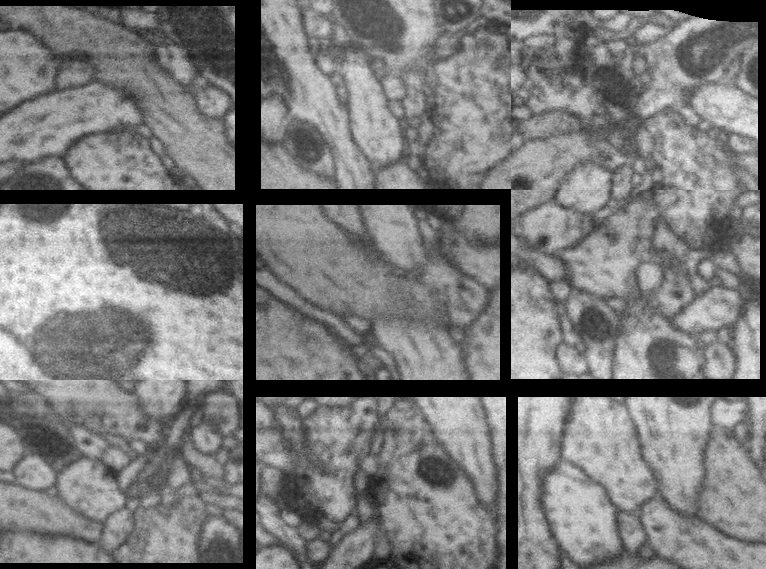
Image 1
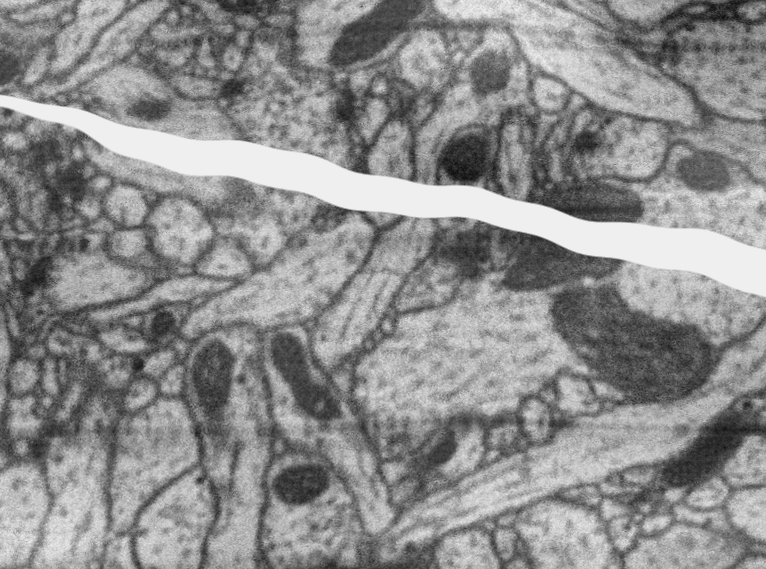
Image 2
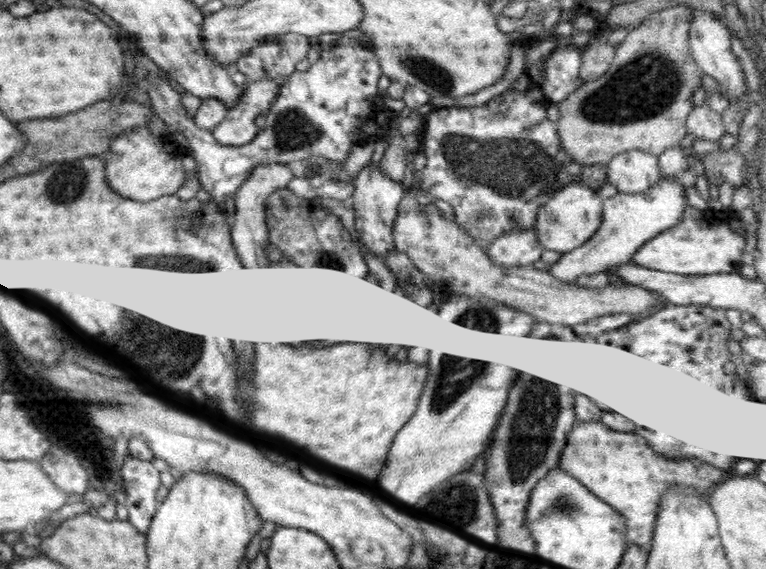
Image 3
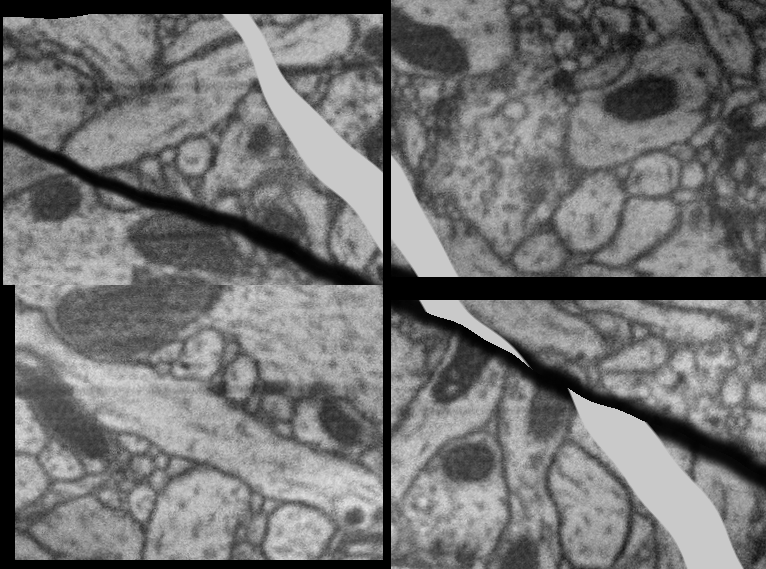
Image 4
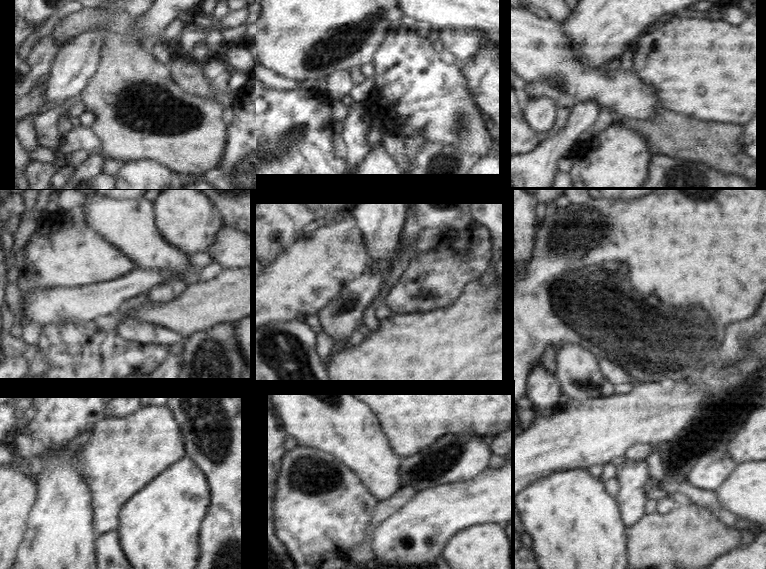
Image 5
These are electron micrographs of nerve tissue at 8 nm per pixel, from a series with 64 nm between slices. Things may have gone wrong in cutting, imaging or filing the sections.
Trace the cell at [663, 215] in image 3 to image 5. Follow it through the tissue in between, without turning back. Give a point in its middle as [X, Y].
[128, 225]

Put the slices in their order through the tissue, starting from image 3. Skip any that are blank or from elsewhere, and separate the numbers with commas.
3, 5, 4, 2, 1

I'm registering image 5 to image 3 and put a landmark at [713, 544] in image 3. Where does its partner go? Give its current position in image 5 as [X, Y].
[29, 541]

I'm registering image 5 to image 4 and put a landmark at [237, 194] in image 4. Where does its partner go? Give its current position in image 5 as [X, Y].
[490, 129]

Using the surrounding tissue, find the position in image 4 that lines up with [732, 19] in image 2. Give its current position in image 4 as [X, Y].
[18, 60]

